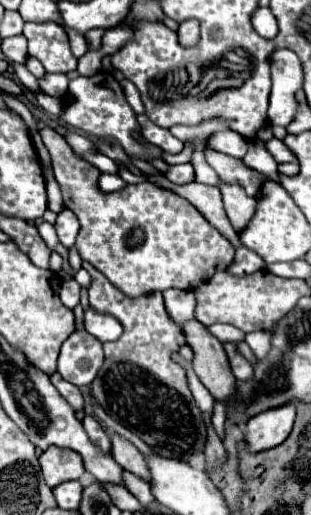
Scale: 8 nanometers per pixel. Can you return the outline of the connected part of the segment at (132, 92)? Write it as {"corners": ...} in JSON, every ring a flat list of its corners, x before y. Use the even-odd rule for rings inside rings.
{"corners":[[123,79,123,81,121,81,121,87,123,87,123,93,125,93,125,97,127,97,129,105,133,107,133,111,135,111,137,115,145,113,145,107,143,107,143,101,141,101,141,95,139,95,137,87,135,87,131,81,127,81,127,79]]}

